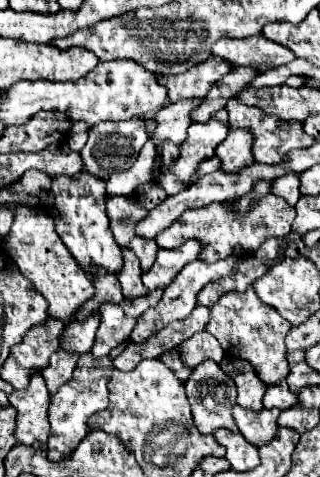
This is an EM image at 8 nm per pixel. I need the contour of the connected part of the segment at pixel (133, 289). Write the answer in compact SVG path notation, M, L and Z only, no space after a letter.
M122 249L122 255L124 255L124 267L120 273L116 273L116 277L120 281L124 299L136 299L136 297L146 295L148 291L142 283L142 269L140 269L138 259L128 249Z

